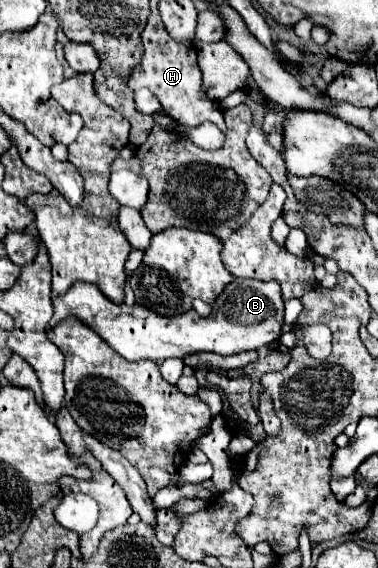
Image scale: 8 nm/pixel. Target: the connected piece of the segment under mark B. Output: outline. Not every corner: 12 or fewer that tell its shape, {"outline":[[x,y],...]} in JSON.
{"outline":[[235,279],[209,317],[115,305],[77,283],[77,317],[127,361],[237,355],[281,337],[277,281]]}

